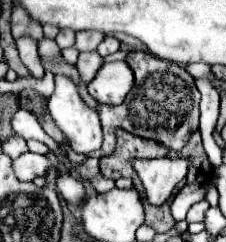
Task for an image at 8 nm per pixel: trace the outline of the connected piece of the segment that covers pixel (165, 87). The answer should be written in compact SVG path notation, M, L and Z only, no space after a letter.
M130 51L126 57L128 65L136 69L136 85L126 95L124 103L118 107L100 105L100 121L104 129L104 145L100 151L89 153L87 157L102 158L110 155L116 145L116 129L124 129L132 135L152 139L168 149L180 151L192 131L198 129L198 101L200 93L194 85L194 77L180 65L156 59L146 51Z

